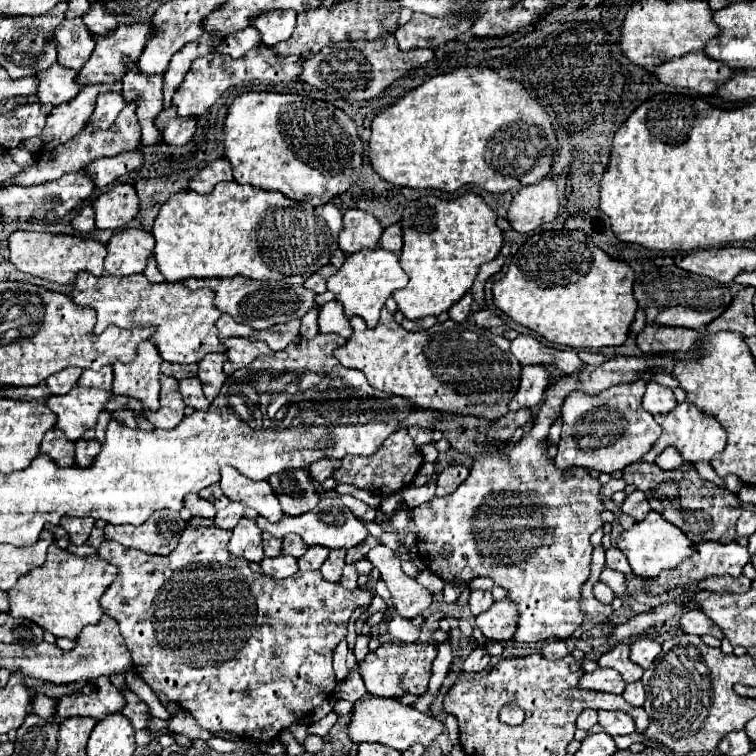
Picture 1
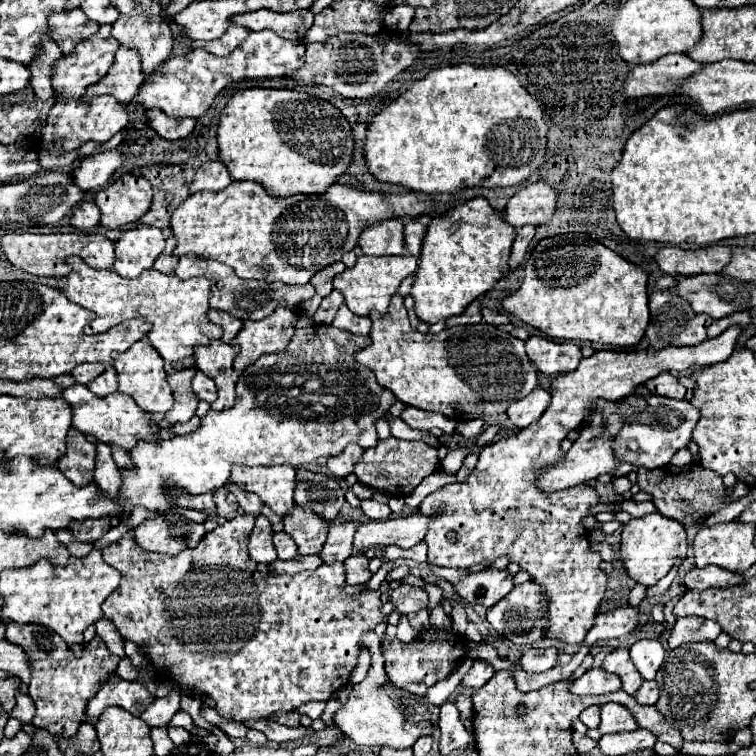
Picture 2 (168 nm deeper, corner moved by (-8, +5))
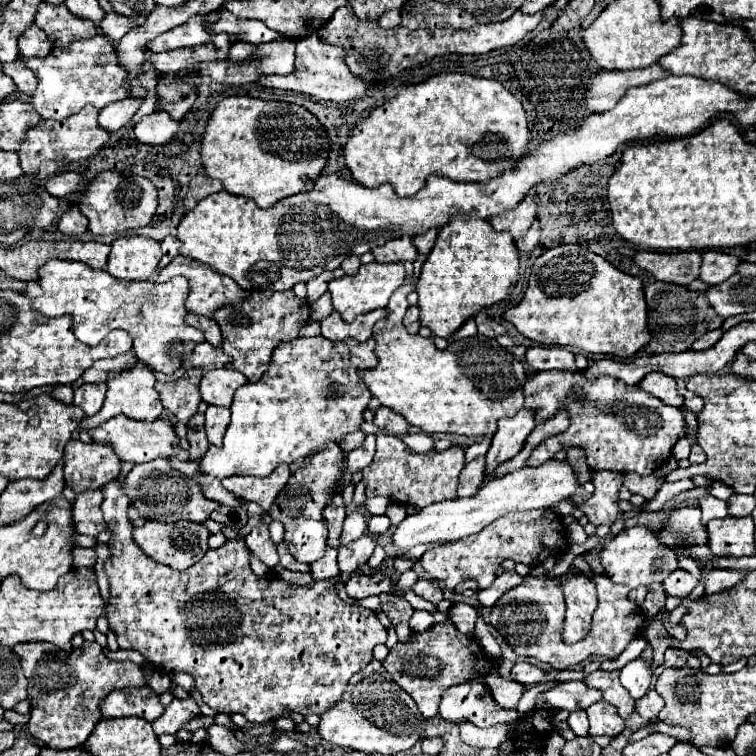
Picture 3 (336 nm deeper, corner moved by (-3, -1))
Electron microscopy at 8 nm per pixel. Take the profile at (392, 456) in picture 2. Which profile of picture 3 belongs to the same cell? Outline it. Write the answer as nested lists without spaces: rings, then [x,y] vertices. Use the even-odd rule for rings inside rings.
[[[379,433],[377,435],[377,451],[371,461],[361,473],[365,483],[365,495],[381,495],[387,499],[395,499],[403,505],[417,505],[427,507],[431,503],[439,503],[445,499],[455,499],[457,493],[457,477],[465,467],[463,461],[463,447],[451,447],[445,451],[429,451],[429,453],[415,453],[411,451],[401,437]]]

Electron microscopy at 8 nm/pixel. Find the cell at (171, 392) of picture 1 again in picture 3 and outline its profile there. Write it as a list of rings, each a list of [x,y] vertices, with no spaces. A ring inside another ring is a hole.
[[[189,369],[181,379],[169,383],[155,383],[157,393],[161,395],[163,407],[177,417],[179,423],[187,425],[187,421],[197,413],[197,405],[201,403],[199,381],[203,373],[199,369]]]

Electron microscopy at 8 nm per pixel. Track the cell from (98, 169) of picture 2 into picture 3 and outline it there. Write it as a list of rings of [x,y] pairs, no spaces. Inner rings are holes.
[[[75,171],[59,173],[59,175],[51,177],[51,179],[45,183],[45,187],[47,187],[47,191],[49,191],[53,197],[65,197],[65,195],[69,195],[69,193],[73,193],[73,191],[79,189],[81,179],[83,179],[83,175],[81,175],[81,173],[75,173]]]

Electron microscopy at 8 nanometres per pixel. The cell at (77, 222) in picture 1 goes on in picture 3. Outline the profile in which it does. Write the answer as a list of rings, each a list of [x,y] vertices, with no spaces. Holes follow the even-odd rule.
[[[73,205],[67,213],[63,213],[63,217],[59,219],[59,227],[57,229],[63,235],[83,235],[87,231],[87,217],[83,217],[79,207]]]

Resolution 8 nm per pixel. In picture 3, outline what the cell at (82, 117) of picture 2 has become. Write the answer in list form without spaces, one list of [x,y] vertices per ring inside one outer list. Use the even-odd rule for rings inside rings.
[[[85,105],[79,113],[65,117],[63,121],[55,121],[55,119],[41,119],[39,125],[35,125],[33,129],[27,131],[19,153],[19,163],[21,169],[25,171],[25,175],[29,179],[47,179],[47,175],[59,173],[67,163],[71,161],[81,161],[87,157],[93,157],[109,139],[109,131],[103,129],[97,123],[97,115],[99,109],[95,109],[93,105]]]

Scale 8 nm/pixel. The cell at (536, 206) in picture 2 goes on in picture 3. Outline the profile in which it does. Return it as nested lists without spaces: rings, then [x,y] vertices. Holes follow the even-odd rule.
[[[527,195],[515,209],[509,209],[505,215],[493,217],[491,225],[495,231],[509,231],[513,239],[521,239],[535,219],[537,219],[537,203],[531,195]]]

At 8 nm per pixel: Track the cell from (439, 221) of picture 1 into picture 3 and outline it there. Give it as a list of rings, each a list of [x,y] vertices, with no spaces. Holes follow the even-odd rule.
[[[453,217],[439,231],[415,287],[421,309],[419,321],[437,337],[449,337],[477,311],[505,301],[517,279],[519,253],[511,233],[495,231],[489,221],[479,217]]]

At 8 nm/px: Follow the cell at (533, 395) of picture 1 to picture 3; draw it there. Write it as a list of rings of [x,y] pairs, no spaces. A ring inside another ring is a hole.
[[[521,409],[511,419],[501,419],[499,429],[493,435],[493,443],[487,451],[487,471],[493,471],[499,463],[515,457],[527,435],[535,429],[535,413],[531,409]]]

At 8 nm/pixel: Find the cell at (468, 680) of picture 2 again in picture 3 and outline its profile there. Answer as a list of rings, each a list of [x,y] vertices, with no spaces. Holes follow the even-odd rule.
[[[467,681],[467,685],[453,685],[443,693],[439,715],[447,721],[473,721],[477,727],[493,727],[497,723],[517,723],[519,713],[515,709],[501,709],[493,697],[483,693],[483,685]]]

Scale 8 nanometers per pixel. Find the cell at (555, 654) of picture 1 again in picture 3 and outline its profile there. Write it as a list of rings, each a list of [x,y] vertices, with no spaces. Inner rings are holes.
[[[515,663],[511,669],[511,679],[525,683],[525,685],[533,685],[533,683],[543,681],[543,675],[545,675],[543,669],[539,669],[537,665],[531,665],[531,663]]]

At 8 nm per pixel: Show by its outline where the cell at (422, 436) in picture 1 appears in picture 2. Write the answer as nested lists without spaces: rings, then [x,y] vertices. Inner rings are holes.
[[[406,407],[400,415],[400,419],[412,427],[412,429],[420,429],[420,431],[430,431],[430,429],[440,429],[444,435],[452,435],[456,429],[456,421],[448,419],[440,413],[430,413],[430,411],[422,411],[416,407]]]

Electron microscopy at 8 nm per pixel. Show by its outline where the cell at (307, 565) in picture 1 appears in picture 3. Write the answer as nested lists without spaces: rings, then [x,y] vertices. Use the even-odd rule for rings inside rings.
[[[351,513],[351,515],[347,515],[345,523],[343,523],[341,537],[339,537],[341,547],[347,547],[349,543],[353,543],[365,531],[367,531],[367,515],[363,515],[363,513]]]

